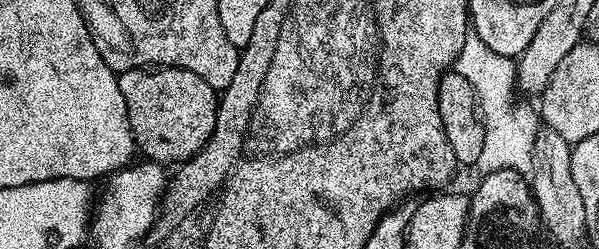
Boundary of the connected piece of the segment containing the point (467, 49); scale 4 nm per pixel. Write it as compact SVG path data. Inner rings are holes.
M468 34L465 45L461 45L461 53L455 58L453 67L473 85L475 98L479 100L479 113L484 125L484 145L477 167L483 175L493 173L497 169L511 169L520 175L530 176L533 169L533 145L537 141L537 133L541 129L540 116L536 108L515 107L517 96L517 80L515 77L516 60L510 55L493 53L485 41L475 34Z

